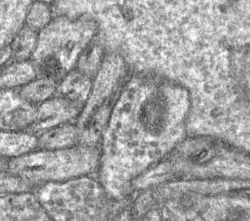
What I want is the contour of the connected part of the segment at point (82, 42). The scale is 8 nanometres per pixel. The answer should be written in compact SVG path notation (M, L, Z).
M54 16L38 31L37 43L29 58L37 77L60 82L68 72L76 68L79 55L94 40L96 31L97 23L90 17L82 16L76 20L70 20L65 16Z

